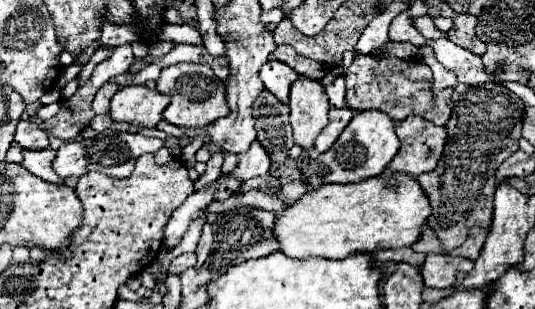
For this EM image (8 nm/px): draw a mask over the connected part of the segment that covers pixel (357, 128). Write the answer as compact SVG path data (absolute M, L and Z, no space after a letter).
M359 111L343 129L343 135L339 135L331 151L319 153L315 159L303 159L299 163L301 179L309 189L317 189L323 183L357 183L361 179L377 177L397 151L399 139L395 135L395 121L381 111Z

